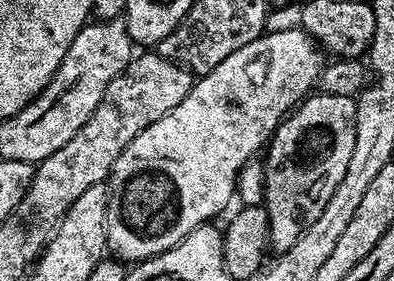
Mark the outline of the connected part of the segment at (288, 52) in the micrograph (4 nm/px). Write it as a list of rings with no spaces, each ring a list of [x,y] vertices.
[[[293,26],[293,28],[284,28],[281,32],[265,31],[263,35],[254,38],[252,42],[246,43],[246,46],[242,46],[240,50],[234,51],[234,54],[230,54],[228,58],[223,59],[209,73],[201,75],[193,83],[190,94],[186,94],[186,98],[182,98],[182,102],[178,102],[178,106],[174,106],[174,110],[170,110],[168,116],[162,117],[159,124],[146,126],[146,130],[142,134],[138,134],[138,138],[134,142],[130,142],[126,150],[122,150],[120,163],[113,166],[112,172],[106,181],[110,197],[110,203],[106,210],[106,234],[109,236],[107,251],[121,262],[149,260],[151,256],[157,256],[174,246],[178,246],[178,242],[182,242],[182,238],[186,238],[191,234],[199,224],[215,221],[217,219],[215,216],[231,200],[234,200],[236,196],[236,179],[240,176],[240,171],[255,157],[252,155],[259,148],[261,151],[272,139],[272,133],[275,132],[280,121],[317,87],[320,72],[324,69],[325,63],[326,60],[322,55],[320,45],[303,28]]]

